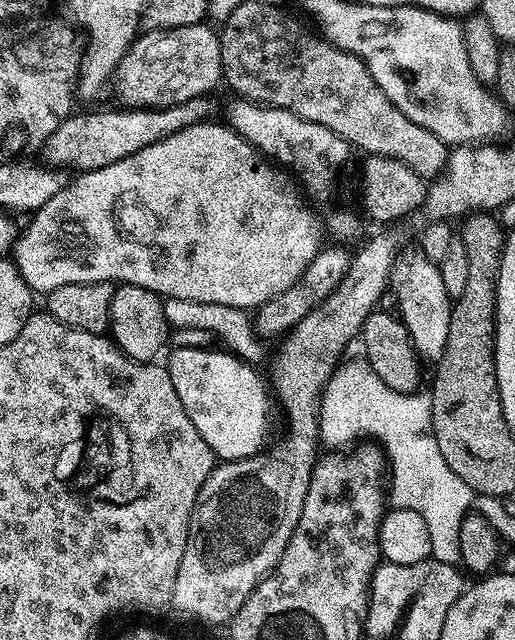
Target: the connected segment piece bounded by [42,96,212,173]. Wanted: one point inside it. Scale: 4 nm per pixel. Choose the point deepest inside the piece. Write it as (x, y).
(87, 143)

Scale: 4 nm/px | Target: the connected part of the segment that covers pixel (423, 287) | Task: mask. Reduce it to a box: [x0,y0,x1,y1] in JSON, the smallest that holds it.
[390,246,454,362]

